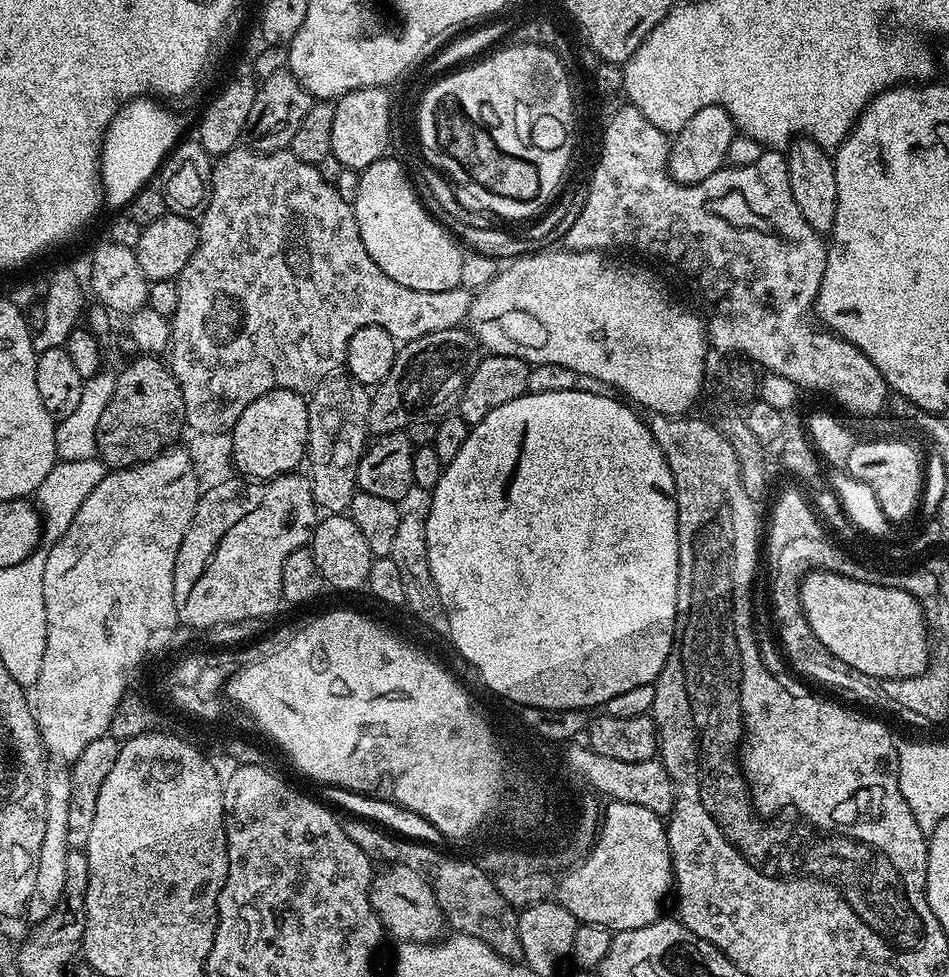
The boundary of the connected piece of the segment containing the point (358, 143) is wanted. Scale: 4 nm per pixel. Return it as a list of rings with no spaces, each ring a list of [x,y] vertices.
[[[359,88],[350,90],[339,100],[335,101],[334,126],[330,130],[330,146],[332,147],[331,159],[337,160],[340,168],[355,168],[363,170],[374,162],[385,159],[388,148],[388,135],[392,132],[392,100],[388,97],[389,89]]]

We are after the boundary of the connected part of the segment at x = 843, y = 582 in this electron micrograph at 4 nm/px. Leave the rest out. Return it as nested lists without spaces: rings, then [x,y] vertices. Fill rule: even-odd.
[[[813,570],[800,582],[800,605],[804,617],[810,622],[810,630],[817,636],[818,642],[842,658],[846,666],[862,670],[862,674],[873,676],[877,682],[886,679],[914,678],[927,671],[930,654],[928,654],[929,626],[925,623],[924,612],[920,602],[906,590],[880,586],[871,579],[846,578],[842,574]]]

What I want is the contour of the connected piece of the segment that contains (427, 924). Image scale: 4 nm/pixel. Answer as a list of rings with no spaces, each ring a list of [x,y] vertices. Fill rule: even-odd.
[[[396,862],[385,867],[384,873],[372,881],[372,908],[378,914],[385,933],[389,937],[397,936],[397,941],[413,944],[427,944],[441,939],[446,928],[442,910],[436,901],[429,877],[415,872],[405,862]],[[441,931],[441,932],[440,932]]]

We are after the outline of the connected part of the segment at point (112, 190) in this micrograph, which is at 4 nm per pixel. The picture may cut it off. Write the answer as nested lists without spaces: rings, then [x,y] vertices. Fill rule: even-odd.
[[[137,97],[127,102],[112,119],[101,148],[100,178],[105,203],[127,207],[134,194],[145,187],[160,170],[167,155],[179,143],[180,124],[176,115],[158,106],[157,101]]]

